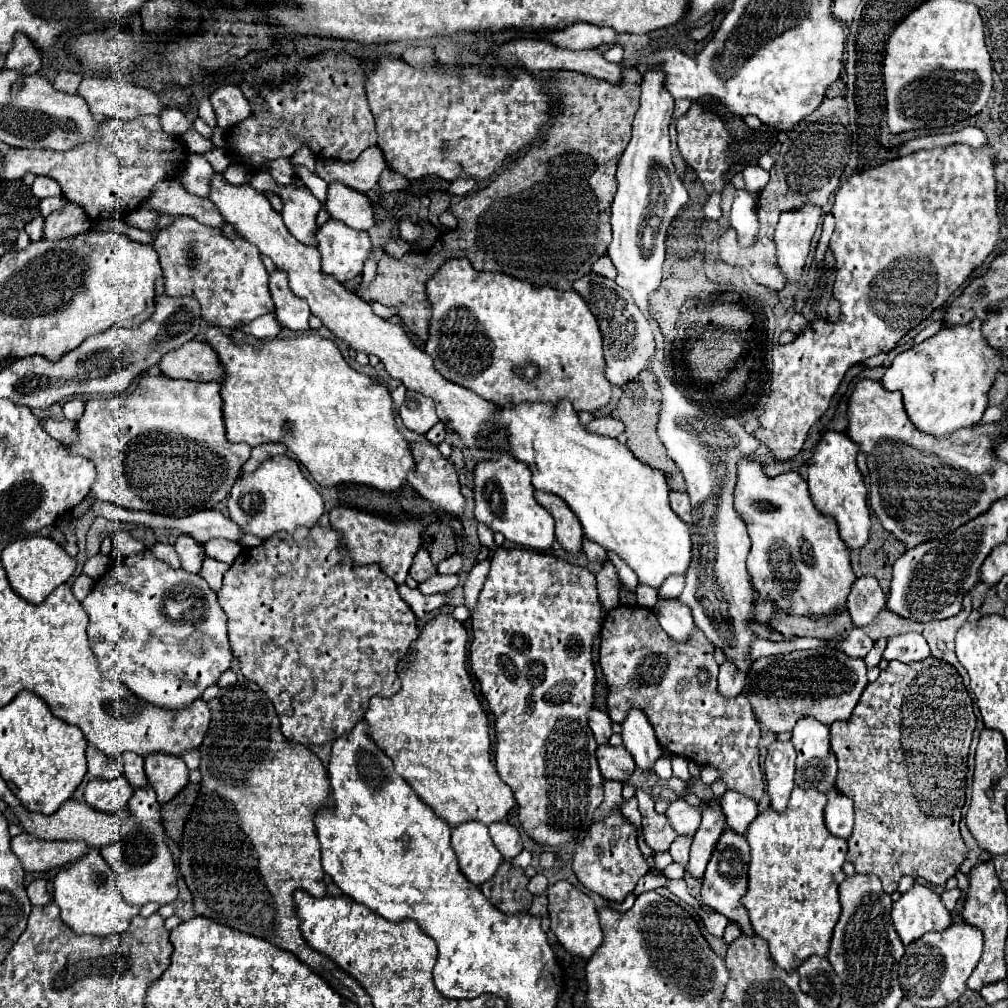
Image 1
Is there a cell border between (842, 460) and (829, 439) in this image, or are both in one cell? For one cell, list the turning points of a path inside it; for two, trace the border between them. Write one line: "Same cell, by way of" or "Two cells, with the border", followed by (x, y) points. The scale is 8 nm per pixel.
Same cell, by way of (835, 445)

